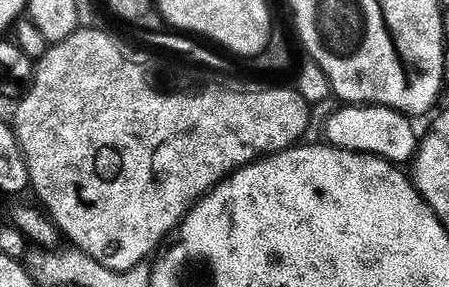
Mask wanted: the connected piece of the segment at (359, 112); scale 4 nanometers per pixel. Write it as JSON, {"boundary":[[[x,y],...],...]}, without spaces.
{"boundary":[[[347,104],[338,108],[342,109],[336,110],[326,121],[325,144],[357,153],[371,153],[373,157],[382,157],[385,161],[413,162],[420,144],[420,133],[414,130],[415,122],[405,113],[383,105]]]}

